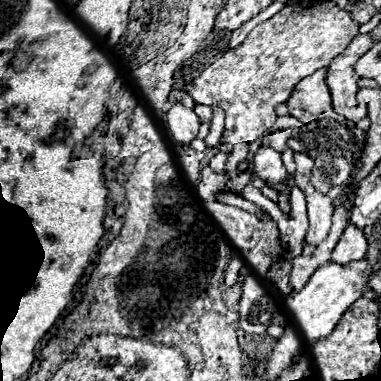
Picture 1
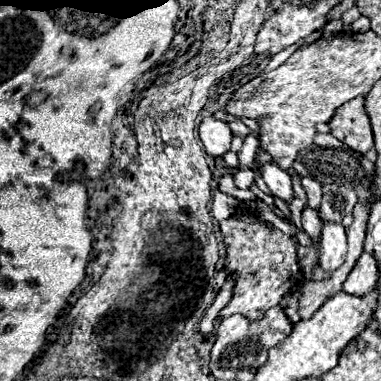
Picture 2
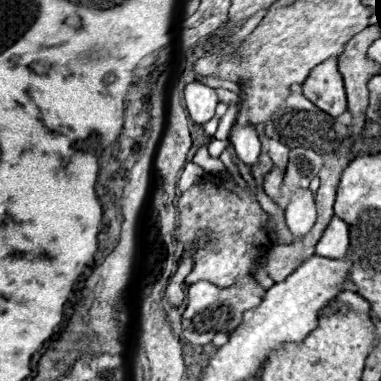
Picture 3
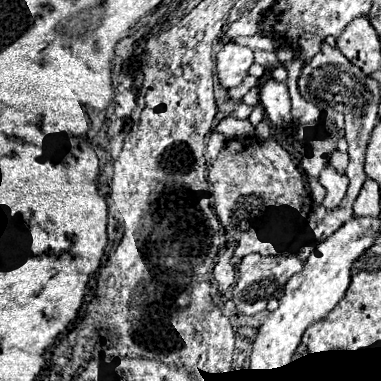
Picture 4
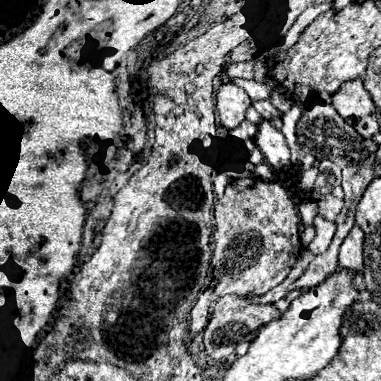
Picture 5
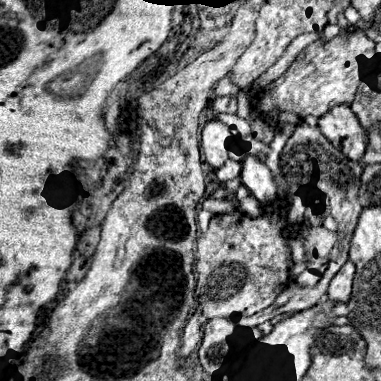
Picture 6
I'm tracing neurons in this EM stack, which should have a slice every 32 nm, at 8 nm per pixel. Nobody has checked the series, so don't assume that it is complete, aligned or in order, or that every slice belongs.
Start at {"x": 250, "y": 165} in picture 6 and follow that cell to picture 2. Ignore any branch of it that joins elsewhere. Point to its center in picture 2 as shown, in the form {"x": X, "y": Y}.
{"x": 277, "y": 179}

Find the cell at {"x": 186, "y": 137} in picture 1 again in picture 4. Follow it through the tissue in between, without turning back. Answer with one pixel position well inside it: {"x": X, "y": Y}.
{"x": 233, "y": 63}

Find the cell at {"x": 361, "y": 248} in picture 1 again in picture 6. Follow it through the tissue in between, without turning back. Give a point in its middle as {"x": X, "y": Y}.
{"x": 341, "y": 287}

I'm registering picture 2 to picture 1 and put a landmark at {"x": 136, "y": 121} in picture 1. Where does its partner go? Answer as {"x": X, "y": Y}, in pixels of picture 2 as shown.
{"x": 140, "y": 157}

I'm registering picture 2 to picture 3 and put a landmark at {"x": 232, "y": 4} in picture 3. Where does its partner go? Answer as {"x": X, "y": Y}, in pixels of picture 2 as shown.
{"x": 258, "y": 42}

